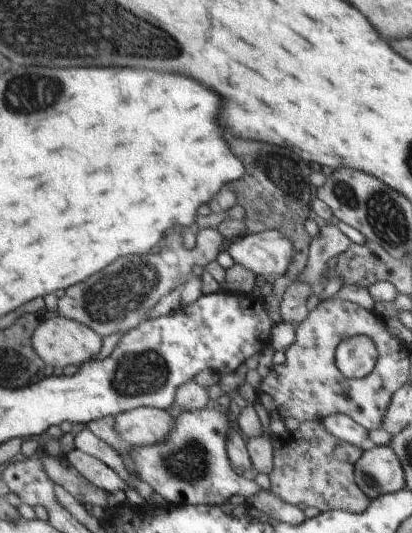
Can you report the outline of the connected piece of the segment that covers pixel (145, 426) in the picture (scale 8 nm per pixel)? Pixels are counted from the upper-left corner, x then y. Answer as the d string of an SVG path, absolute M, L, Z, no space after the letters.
M143 407L115 418L119 437L131 445L159 445L171 437L175 427L173 415L167 409Z

